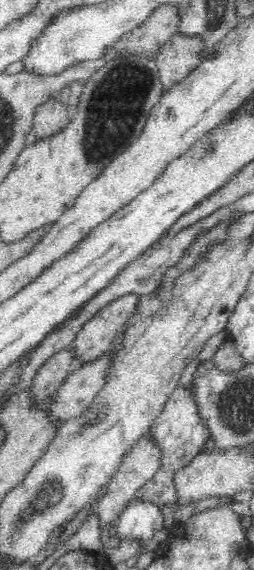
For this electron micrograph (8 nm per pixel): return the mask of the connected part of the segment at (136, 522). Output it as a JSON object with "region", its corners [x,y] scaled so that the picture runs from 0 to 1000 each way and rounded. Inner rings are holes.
{"region":[[[528,874],[480,896],[457,918],[472,947],[543,947],[551,954],[591,951],[622,930],[646,926],[646,905],[630,888],[598,879]]]}

